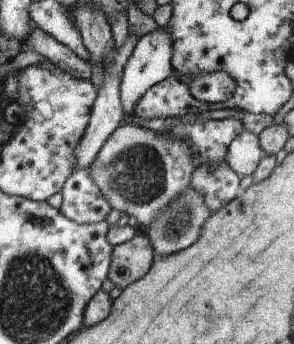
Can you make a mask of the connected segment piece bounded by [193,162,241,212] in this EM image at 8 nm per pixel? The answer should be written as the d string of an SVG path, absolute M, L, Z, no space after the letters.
M227 162L214 171L199 167L194 172L193 179L202 185L202 189L198 191L204 194L209 208L216 212L237 196L236 187L241 181L241 176Z

